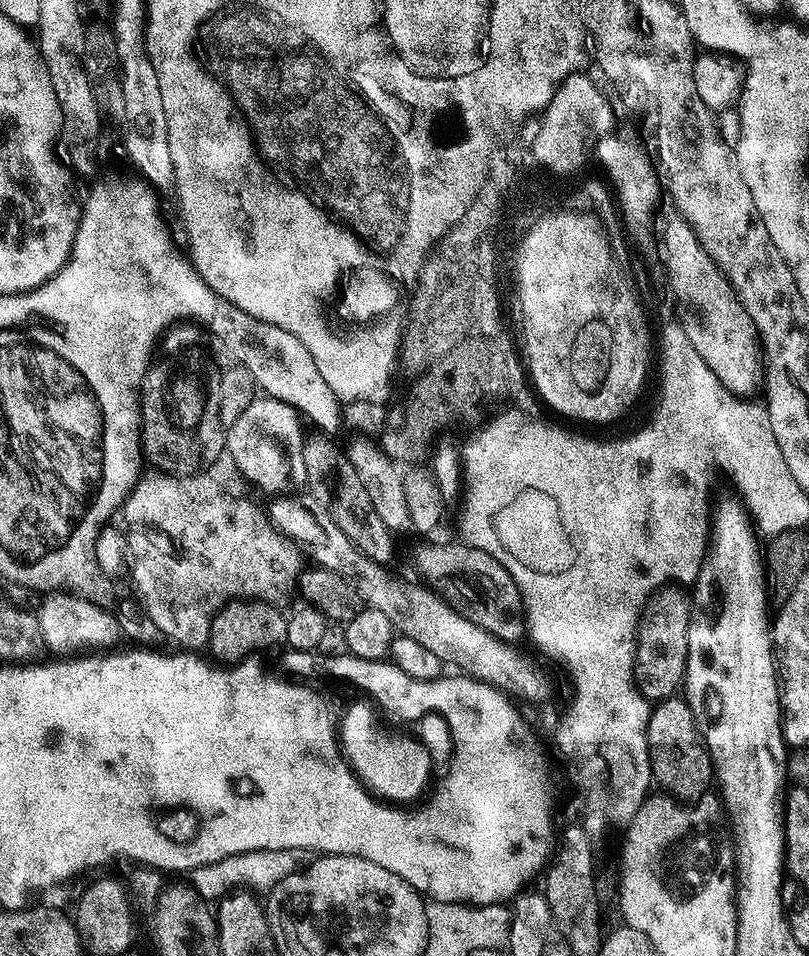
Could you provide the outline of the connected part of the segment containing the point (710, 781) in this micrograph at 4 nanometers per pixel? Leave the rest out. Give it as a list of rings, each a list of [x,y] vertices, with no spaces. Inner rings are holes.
[[[675,695],[659,701],[649,714],[647,736],[655,787],[677,802],[701,800],[714,784],[712,760],[700,738],[700,731],[696,729],[694,714],[685,700]]]

